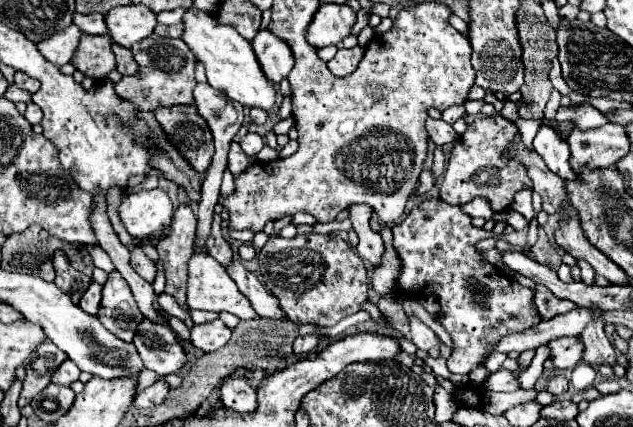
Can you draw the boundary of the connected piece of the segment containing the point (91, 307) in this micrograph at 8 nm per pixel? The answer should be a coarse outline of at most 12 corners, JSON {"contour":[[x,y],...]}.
{"contour":[[92,282],[78,306],[86,314],[98,314],[102,286]]}

